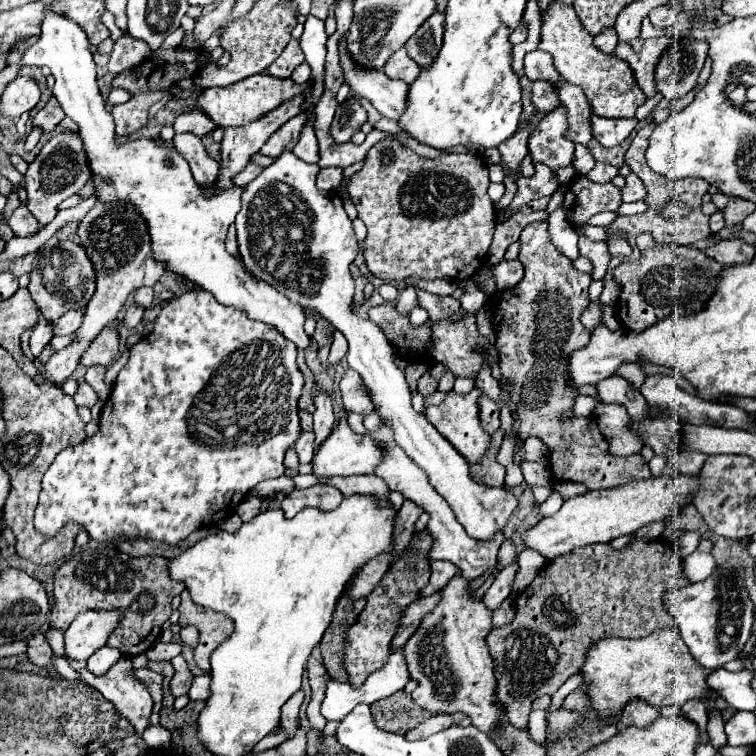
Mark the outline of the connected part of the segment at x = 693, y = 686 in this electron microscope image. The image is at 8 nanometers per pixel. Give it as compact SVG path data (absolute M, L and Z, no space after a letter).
M677 626L653 632L647 638L623 640L605 638L599 640L587 652L587 662L581 668L585 682L589 684L589 698L599 716L617 716L631 698L641 698L651 706L683 706L691 698L699 698L709 686L705 684L707 668L701 668L684 641L679 638Z

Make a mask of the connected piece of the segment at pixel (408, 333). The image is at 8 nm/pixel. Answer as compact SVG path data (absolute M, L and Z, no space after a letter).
M381 304L369 310L369 318L383 330L387 338L397 348L429 348L431 342L431 326L425 322L419 328L413 328L409 318L399 314L395 304Z

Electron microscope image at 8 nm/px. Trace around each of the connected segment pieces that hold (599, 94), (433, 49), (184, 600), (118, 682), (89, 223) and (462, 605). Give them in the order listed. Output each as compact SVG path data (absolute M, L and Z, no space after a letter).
M551 2L541 20L543 24L539 48L553 56L553 64L565 82L575 84L585 92L589 104L593 106L593 114L605 118L633 116L637 106L645 102L645 94L641 92L629 64L625 64L615 54L605 54L597 46L593 46L593 38L589 36L589 32L585 32L585 28L581 28L581 22L577 20L573 8Z
M435 12L429 20L425 20L425 24L415 32L415 36L411 36L405 44L409 56L421 64L421 68L427 68L437 52L441 50L443 44L443 28L445 28L445 14L443 12Z
M189 590L181 592L181 606L179 606L179 624L181 626L195 626L199 630L199 644L195 648L195 662L199 668L209 670L209 656L217 646L223 644L233 634L233 622L219 612L209 608L201 608L189 596Z
M121 656L117 664L113 664L105 674L97 676L93 674L91 670L87 668L81 668L77 670L79 676L93 688L97 688L107 700L111 700L115 704L115 708L121 712L121 716L125 716L133 726L135 726L135 734L141 738L145 728L149 728L149 718L151 718L151 712L153 712L153 700L151 700L151 694L147 690L147 686L133 674L133 664L131 664L131 658L129 656Z
M97 200L95 206L87 212L87 216L79 222L77 236L97 272L97 288L85 308L81 328L75 332L77 338L67 348L53 352L53 356L45 364L45 370L35 378L35 382L47 380L53 384L61 384L63 380L67 380L71 372L79 366L81 352L89 348L89 344L97 338L97 334L101 334L105 326L117 320L117 314L123 308L127 296L137 286L155 284L165 272L165 264L157 264L157 260L153 260L149 230L145 228L145 222L141 222L141 216L137 216L137 212L129 208L129 204L101 204L101 200Z
M453 578L441 594L441 602L423 618L417 632L405 644L409 674L419 682L411 696L415 704L435 714L463 712L481 732L489 734L499 722L499 710L493 704L493 692L497 686L493 660L485 646L485 636L491 632L493 612L483 606L483 602L473 602L463 578Z

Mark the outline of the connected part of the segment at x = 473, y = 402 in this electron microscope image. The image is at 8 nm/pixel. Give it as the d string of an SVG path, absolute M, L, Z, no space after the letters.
M479 388L471 390L469 394L457 394L455 390L449 390L445 400L439 406L429 406L425 410L427 420L467 458L467 462L479 462L491 440L491 436L481 428L481 420L479 420L477 400L481 396L483 396L483 392Z

